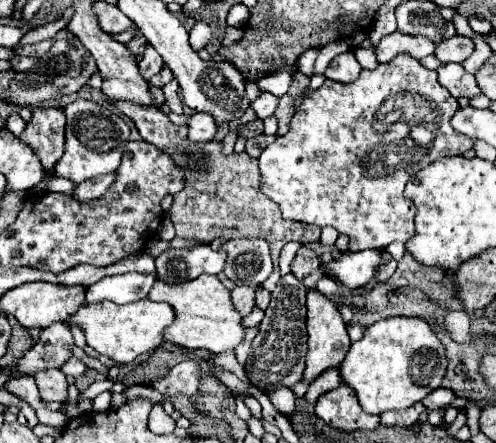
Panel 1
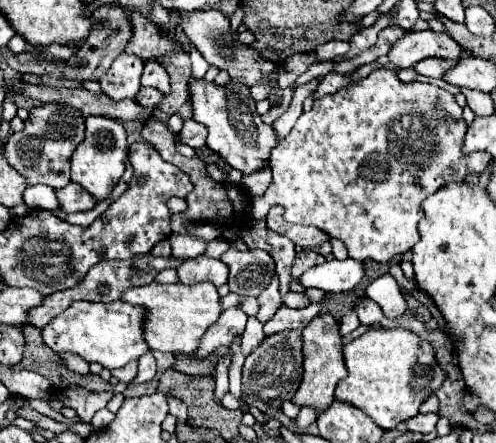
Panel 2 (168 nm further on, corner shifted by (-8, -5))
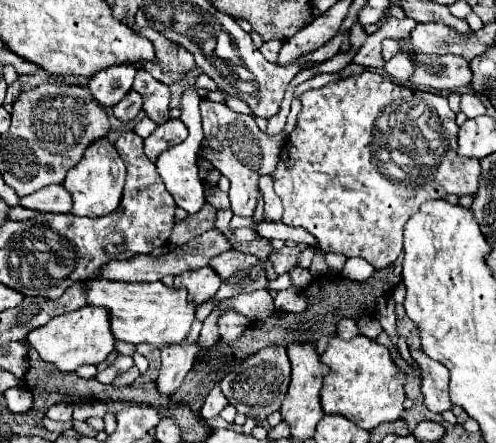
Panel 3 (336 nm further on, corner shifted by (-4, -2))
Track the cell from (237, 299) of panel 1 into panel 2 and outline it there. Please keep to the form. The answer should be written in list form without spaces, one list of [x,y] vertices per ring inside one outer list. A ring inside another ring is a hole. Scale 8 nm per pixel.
[[[238,305],[226,309],[220,315],[220,321],[216,321],[212,329],[208,329],[208,337],[204,337],[204,345],[200,345],[200,349],[196,351],[196,357],[206,357],[220,347],[228,347],[236,337],[244,333],[246,321],[248,321],[248,315]]]

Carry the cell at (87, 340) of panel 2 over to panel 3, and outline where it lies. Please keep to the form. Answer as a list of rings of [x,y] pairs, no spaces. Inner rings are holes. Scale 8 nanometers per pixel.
[[[82,306],[76,312],[68,312],[64,316],[52,318],[48,324],[32,330],[24,338],[44,362],[54,364],[60,372],[74,372],[82,364],[100,364],[114,352],[114,338],[110,332],[108,312],[98,306]]]

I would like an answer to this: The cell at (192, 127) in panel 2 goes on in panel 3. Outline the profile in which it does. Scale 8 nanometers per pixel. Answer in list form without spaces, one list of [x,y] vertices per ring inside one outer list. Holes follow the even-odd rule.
[[[168,120],[168,122],[160,124],[160,126],[144,140],[144,154],[146,154],[152,162],[156,162],[158,156],[160,156],[164,150],[180,144],[186,136],[188,136],[188,130],[186,130],[186,126],[184,126],[182,120]]]

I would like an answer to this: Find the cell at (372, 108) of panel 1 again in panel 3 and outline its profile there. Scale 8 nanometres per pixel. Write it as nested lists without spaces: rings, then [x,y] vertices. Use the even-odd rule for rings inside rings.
[[[362,72],[358,76],[348,76],[348,78],[342,78],[338,82],[326,84],[326,86],[322,86],[318,90],[308,90],[308,92],[304,92],[300,96],[300,102],[302,102],[302,110],[298,114],[296,130],[288,136],[286,146],[282,148],[282,154],[280,154],[278,168],[274,172],[274,188],[276,188],[276,194],[282,198],[282,206],[284,206],[282,222],[286,222],[288,226],[304,228],[306,232],[310,232],[318,240],[318,248],[322,252],[338,252],[338,254],[344,254],[348,258],[360,256],[366,262],[370,262],[376,270],[386,268],[386,266],[394,264],[394,260],[402,252],[402,230],[404,230],[404,224],[408,222],[408,218],[412,218],[420,210],[422,202],[444,198],[448,194],[456,194],[458,198],[460,196],[468,196],[468,194],[476,194],[478,178],[480,178],[480,168],[478,168],[480,164],[474,158],[460,158],[458,156],[458,142],[456,142],[458,126],[454,122],[456,114],[450,110],[448,100],[444,96],[430,94],[430,92],[420,92],[420,90],[412,90],[412,88],[404,88],[404,86],[394,84],[392,80],[388,80],[388,78],[380,76],[380,74]]]

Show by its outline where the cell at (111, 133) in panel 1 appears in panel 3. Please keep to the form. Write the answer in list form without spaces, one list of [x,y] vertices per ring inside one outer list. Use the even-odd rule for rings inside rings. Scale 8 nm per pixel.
[[[102,138],[100,142],[94,142],[86,150],[86,156],[78,162],[78,166],[74,166],[68,172],[68,178],[64,180],[64,188],[72,196],[70,214],[98,218],[98,216],[106,216],[106,214],[114,212],[120,206],[124,178],[126,178],[126,166],[120,160],[116,148],[108,142],[108,138]]]

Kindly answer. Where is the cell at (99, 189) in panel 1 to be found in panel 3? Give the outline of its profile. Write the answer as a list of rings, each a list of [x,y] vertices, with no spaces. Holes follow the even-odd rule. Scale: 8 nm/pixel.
[[[46,186],[44,190],[38,190],[36,194],[20,198],[20,206],[28,210],[36,210],[42,214],[48,212],[68,212],[72,208],[72,198],[64,190],[64,186]]]

